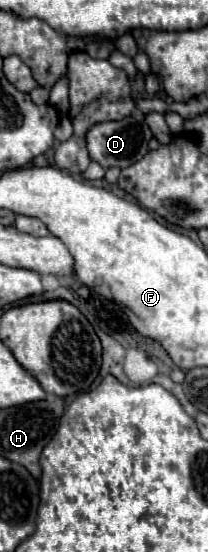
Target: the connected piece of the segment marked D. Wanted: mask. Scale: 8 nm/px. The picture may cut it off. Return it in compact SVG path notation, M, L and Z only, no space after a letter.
M129 115L123 117L119 121L105 121L105 123L95 123L85 139L87 139L87 149L93 161L97 161L99 165L103 165L105 169L109 167L131 167L135 161L141 161L147 153L147 145L151 139L151 129L145 123L145 119L141 119L139 115Z

